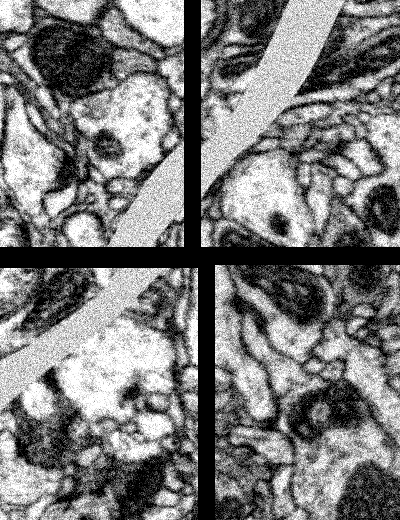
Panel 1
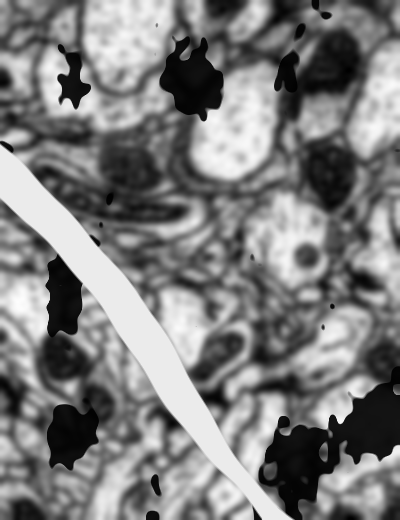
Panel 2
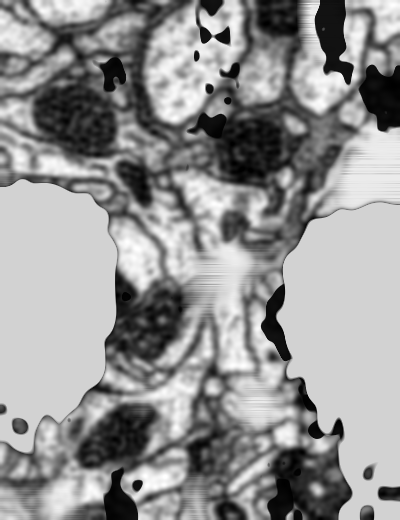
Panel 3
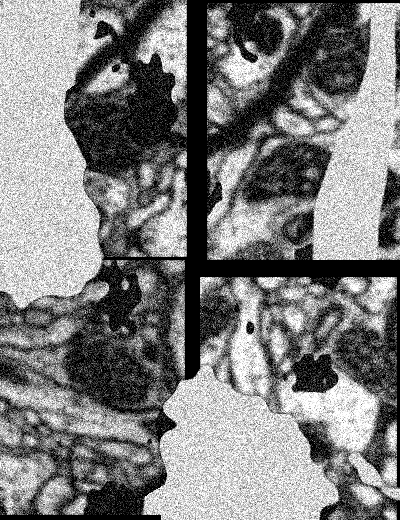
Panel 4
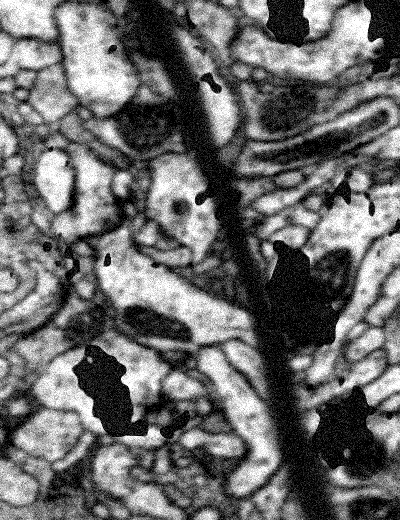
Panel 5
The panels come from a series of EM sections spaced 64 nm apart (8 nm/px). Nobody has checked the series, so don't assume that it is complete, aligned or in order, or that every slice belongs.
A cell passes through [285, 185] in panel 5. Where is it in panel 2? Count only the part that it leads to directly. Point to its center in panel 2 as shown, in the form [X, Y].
[128, 240]

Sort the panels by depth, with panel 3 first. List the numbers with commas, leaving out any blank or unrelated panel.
3, 4, 1, 2, 5

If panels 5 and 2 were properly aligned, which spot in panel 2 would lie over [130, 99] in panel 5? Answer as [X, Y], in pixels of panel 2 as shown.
[346, 149]

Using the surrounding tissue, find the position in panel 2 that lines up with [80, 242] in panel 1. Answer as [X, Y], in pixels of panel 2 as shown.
[354, 338]

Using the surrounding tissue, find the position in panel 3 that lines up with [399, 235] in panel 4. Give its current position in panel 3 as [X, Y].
[173, 477]

